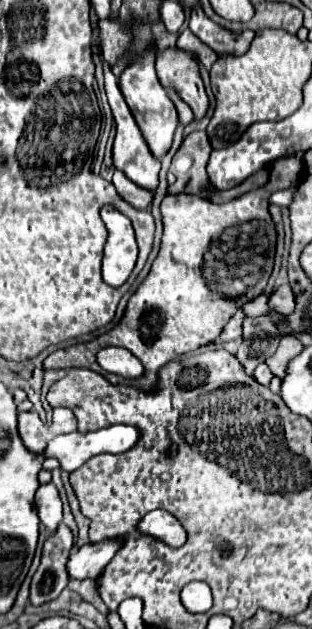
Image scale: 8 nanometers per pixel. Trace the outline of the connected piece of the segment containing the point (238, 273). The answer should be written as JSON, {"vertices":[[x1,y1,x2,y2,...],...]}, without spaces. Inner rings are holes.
{"vertices":[[272,182,258,190,250,190,236,200,214,204,206,198,194,194,168,194,162,200,162,222,164,236,158,258,152,264,150,274,140,284,140,288,132,294,126,312,116,328,112,328,106,336,100,336,100,346,122,346,128,348,144,366,144,374,130,384,140,388,150,388,156,384,156,372,160,366,168,364,176,356,202,348,218,338,224,324,236,314,242,304,252,300,256,294,256,286,266,284,274,268,276,254,276,226,268,212,268,198,276,188]]}

